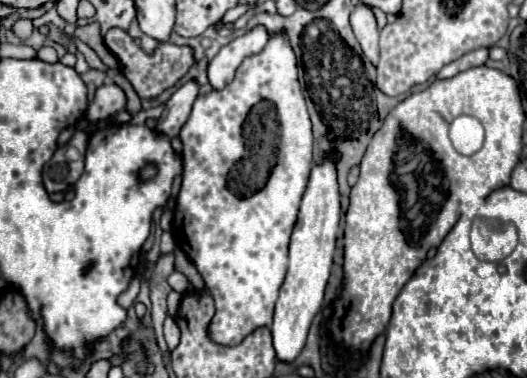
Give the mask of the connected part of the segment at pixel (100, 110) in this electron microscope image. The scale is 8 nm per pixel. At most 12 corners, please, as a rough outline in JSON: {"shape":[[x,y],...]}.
{"shape":[[118,85],[96,89],[88,105],[90,121],[108,119],[126,107]]}

